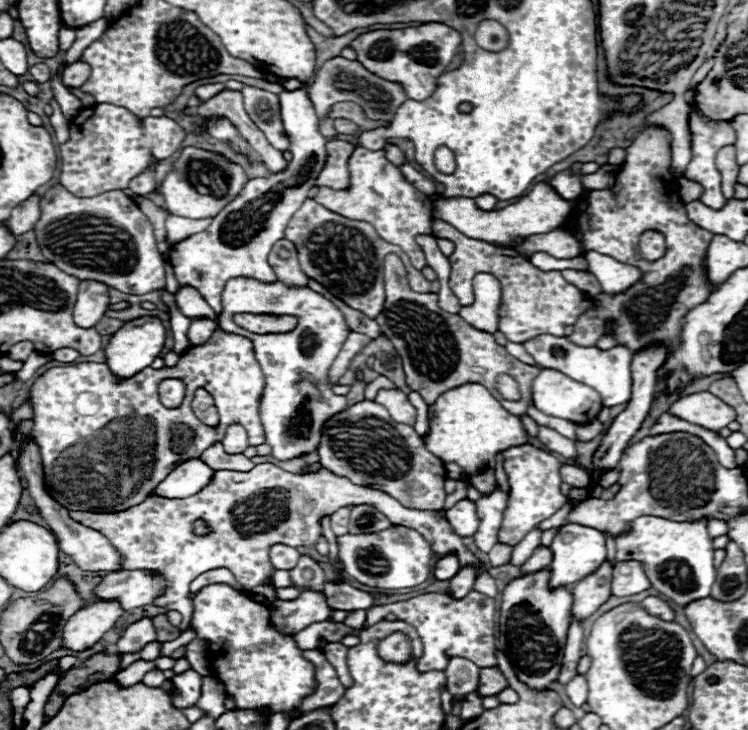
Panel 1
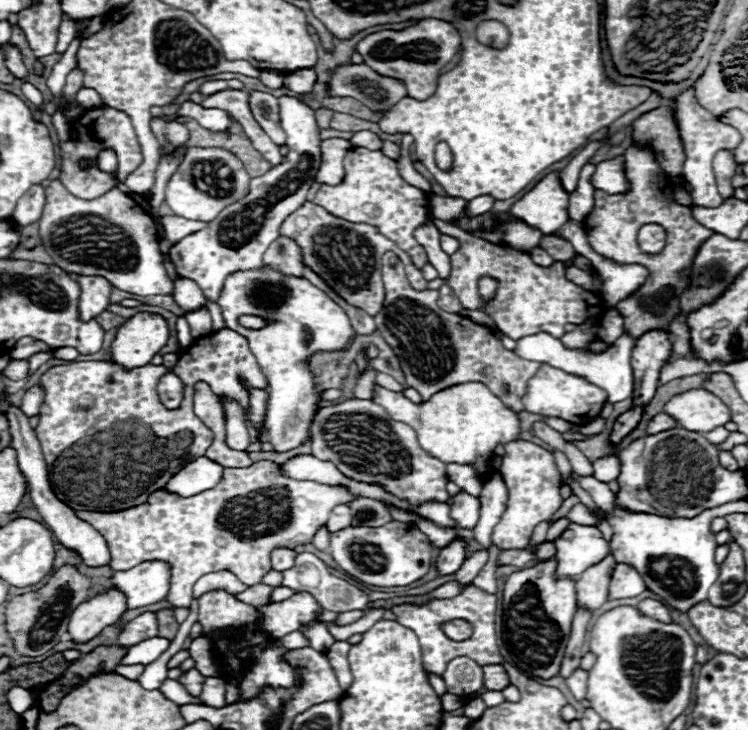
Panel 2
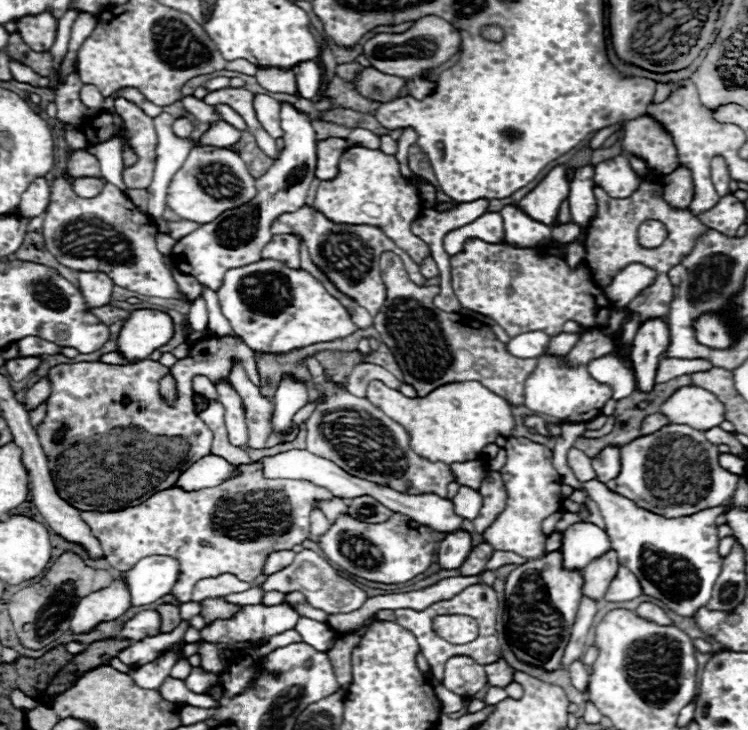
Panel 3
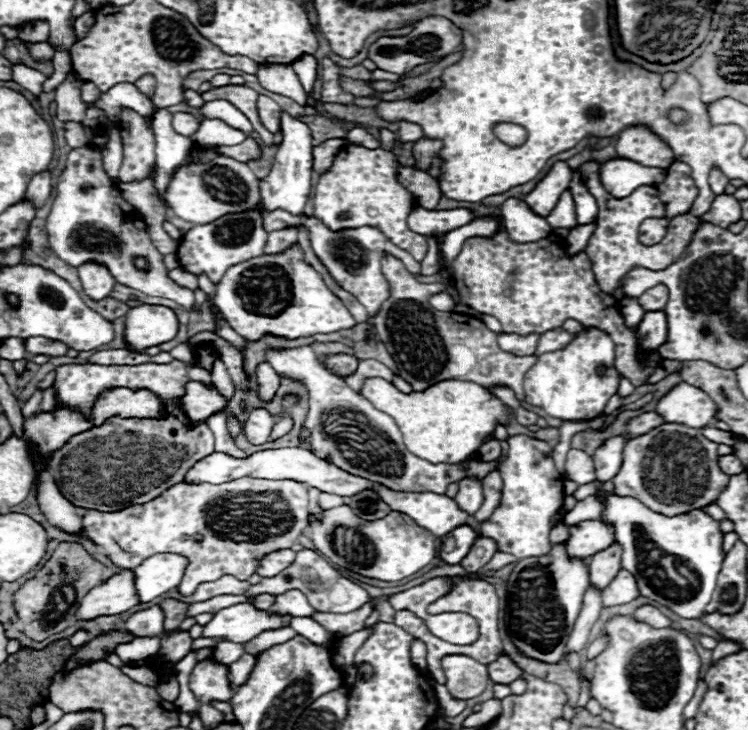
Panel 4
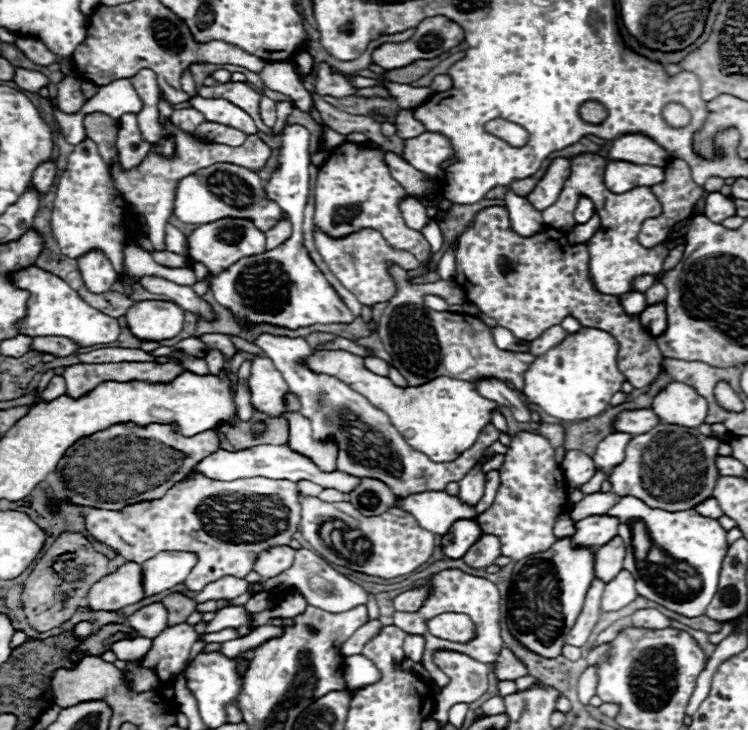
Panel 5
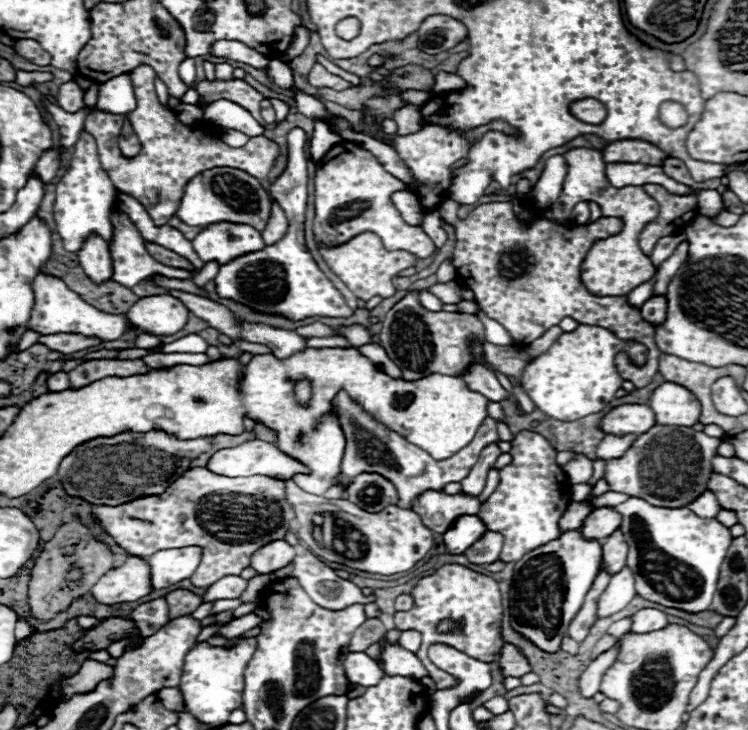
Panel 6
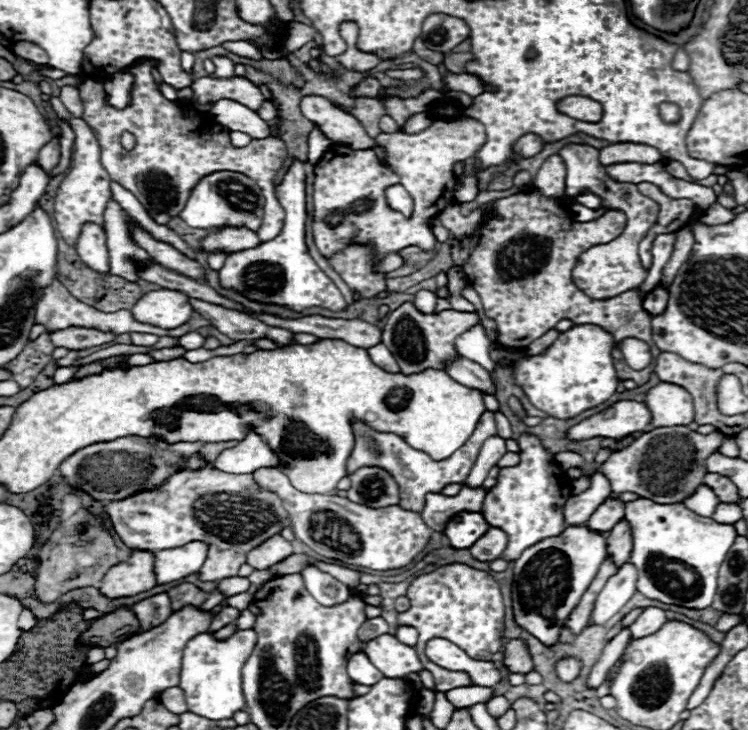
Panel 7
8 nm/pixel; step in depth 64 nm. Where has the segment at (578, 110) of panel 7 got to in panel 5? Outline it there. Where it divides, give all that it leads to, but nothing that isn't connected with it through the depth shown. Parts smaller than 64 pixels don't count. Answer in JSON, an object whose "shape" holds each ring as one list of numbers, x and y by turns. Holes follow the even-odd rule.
{"shape":[[586,102,580,112,582,112,580,116,582,116,586,122,592,122,592,124,600,124,600,122,606,118,606,110,604,110,604,106,600,106,598,102]]}

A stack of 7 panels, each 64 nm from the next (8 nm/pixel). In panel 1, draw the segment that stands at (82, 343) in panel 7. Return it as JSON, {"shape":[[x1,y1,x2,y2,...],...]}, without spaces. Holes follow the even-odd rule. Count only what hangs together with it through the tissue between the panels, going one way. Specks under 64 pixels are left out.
{"shape":[[18,342,16,346,12,346,12,348,8,350,6,356,12,358,12,360,20,360,20,362,24,362,32,352,34,352,32,342]]}

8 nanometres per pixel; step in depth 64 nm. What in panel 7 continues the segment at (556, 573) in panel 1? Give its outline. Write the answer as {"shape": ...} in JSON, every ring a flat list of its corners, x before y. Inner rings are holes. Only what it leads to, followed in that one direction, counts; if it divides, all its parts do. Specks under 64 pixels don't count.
{"shape":[[606,500,600,508,596,508,592,518,586,522,588,528,596,530,600,534,610,532,624,518,622,506,624,506,624,502,620,502,620,500]]}

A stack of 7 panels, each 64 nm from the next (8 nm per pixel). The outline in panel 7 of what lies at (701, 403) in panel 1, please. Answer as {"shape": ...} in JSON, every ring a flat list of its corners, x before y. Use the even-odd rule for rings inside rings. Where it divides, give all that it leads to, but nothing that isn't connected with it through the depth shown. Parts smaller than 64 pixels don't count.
{"shape":[[668,382,650,388,644,404,652,412,652,426,688,426,694,422,692,396]]}

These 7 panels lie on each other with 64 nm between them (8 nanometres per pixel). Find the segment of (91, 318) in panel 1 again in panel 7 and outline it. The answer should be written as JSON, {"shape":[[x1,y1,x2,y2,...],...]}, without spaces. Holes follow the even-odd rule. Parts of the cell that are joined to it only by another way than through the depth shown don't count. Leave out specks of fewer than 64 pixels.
{"shape":[[84,226,84,234,76,244,76,252,80,260,94,272,110,272,106,234,100,226]]}

